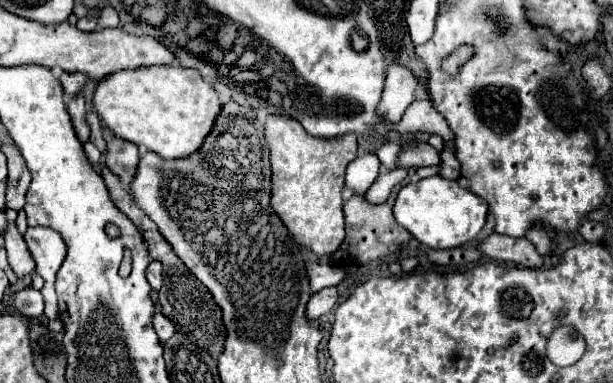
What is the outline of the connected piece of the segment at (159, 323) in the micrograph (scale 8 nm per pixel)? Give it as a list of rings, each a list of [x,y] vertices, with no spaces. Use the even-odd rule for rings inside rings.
[[[156,312],[154,314],[154,330],[158,334],[158,340],[166,342],[174,334],[174,324],[162,312]]]

